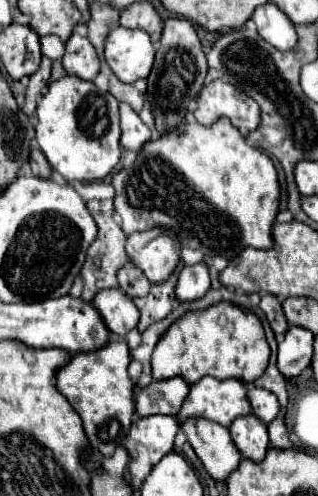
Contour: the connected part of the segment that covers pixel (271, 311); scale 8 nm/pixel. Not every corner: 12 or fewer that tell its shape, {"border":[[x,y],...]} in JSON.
{"border":[[263,294],[259,308],[273,332],[287,332],[287,318],[273,294]]}

